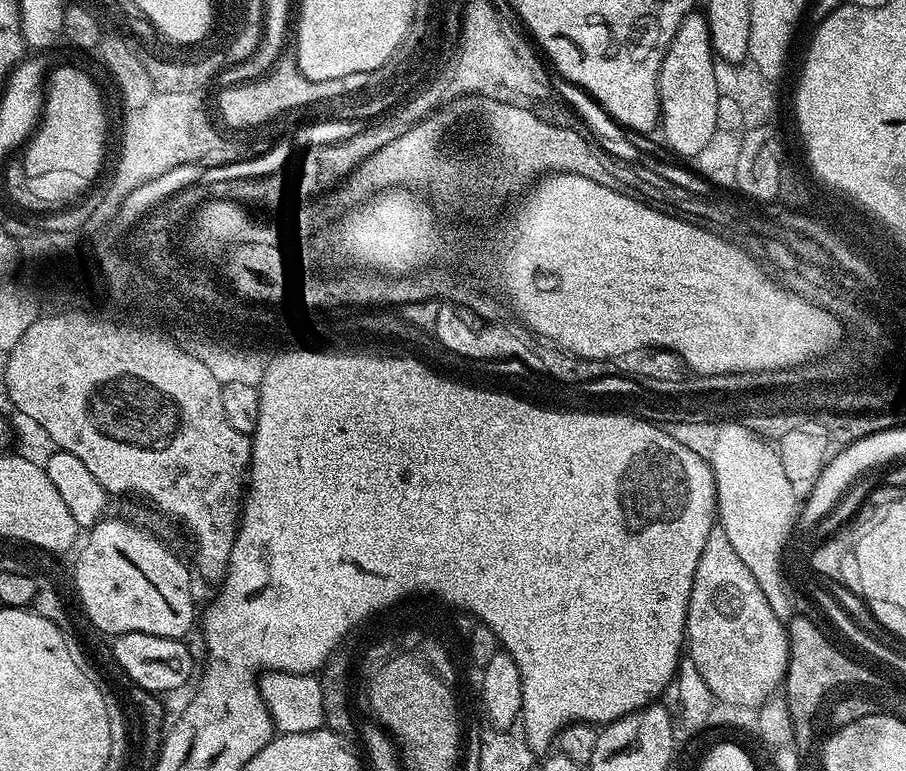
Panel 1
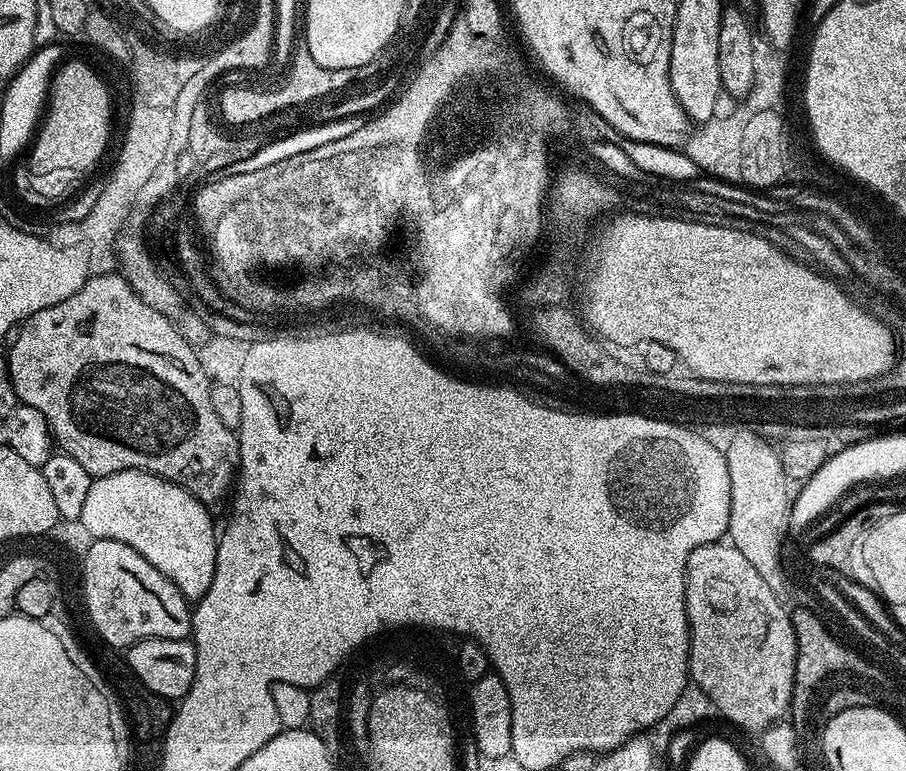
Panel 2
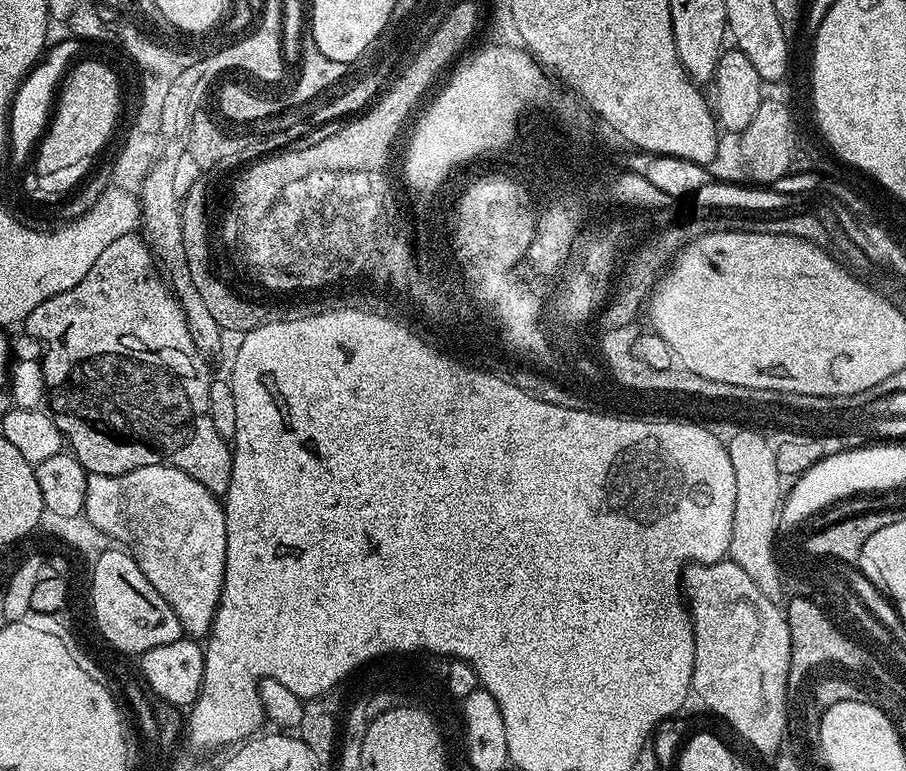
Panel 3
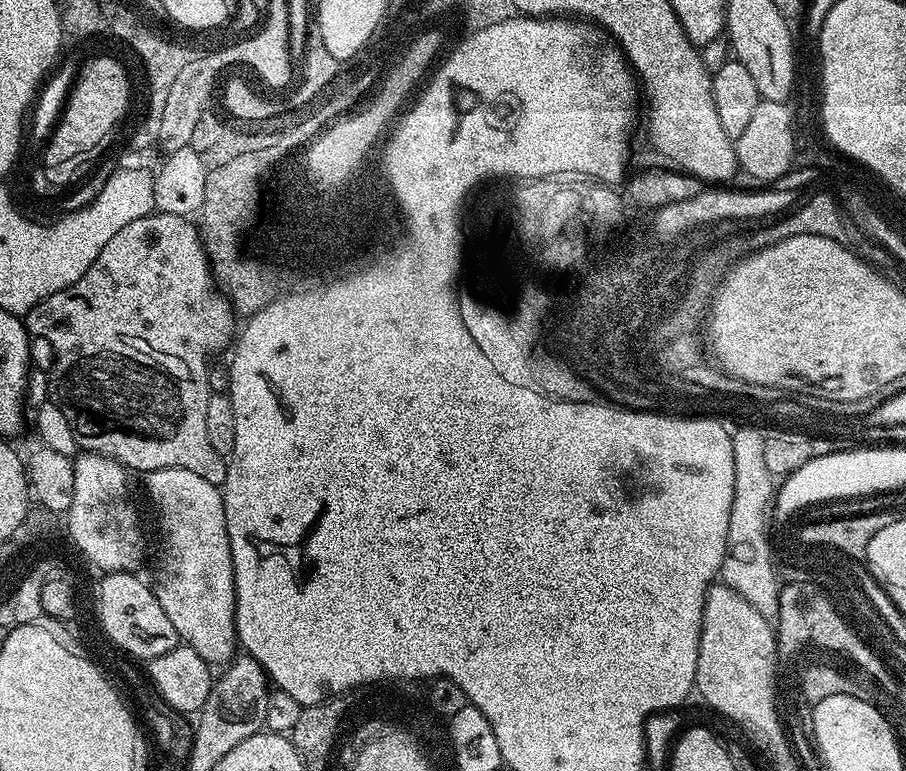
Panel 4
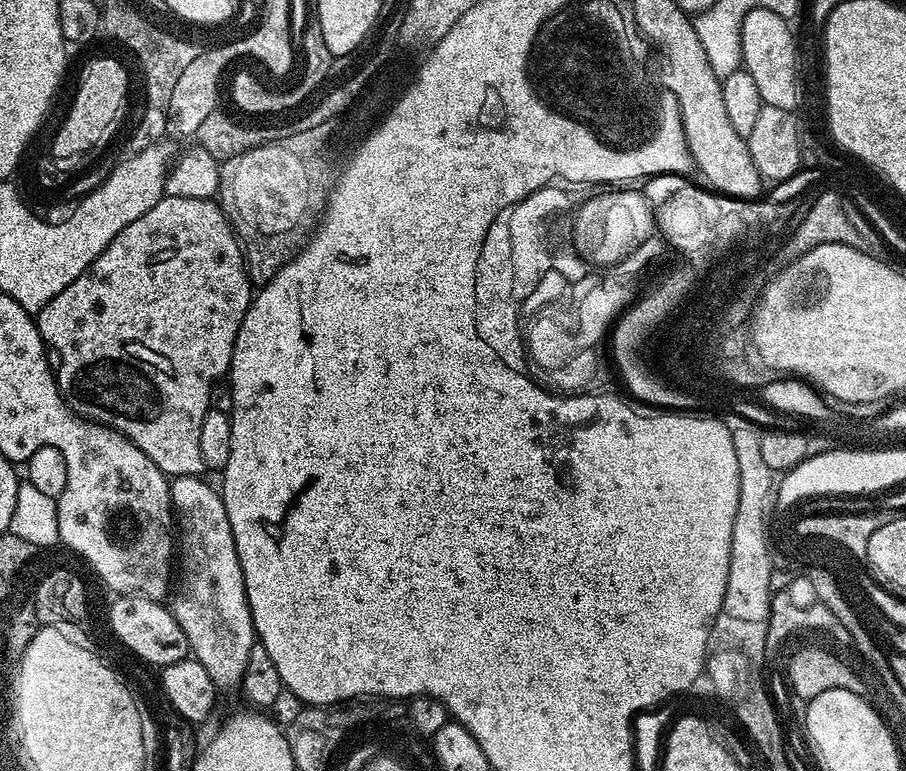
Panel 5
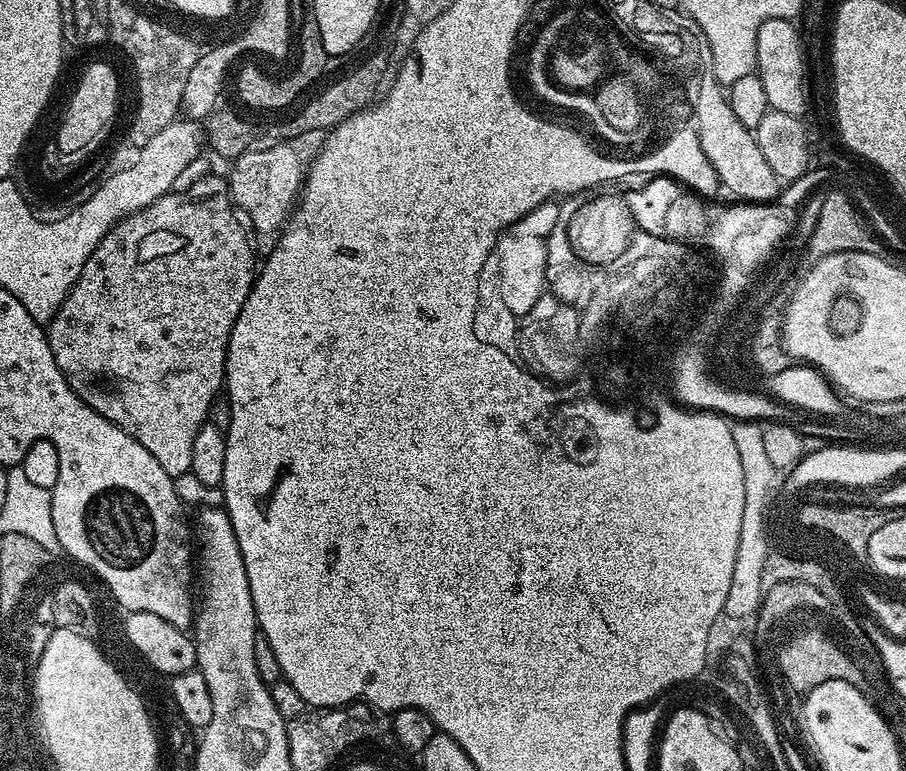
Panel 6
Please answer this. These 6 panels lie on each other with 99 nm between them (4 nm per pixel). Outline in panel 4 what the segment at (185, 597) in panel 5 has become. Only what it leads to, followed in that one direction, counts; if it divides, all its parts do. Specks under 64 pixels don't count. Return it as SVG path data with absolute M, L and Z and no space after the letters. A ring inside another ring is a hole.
M167 468L147 473L148 496L156 507L156 520L160 523L160 540L164 549L160 552L160 573L156 576L154 591L158 606L166 618L174 622L181 641L192 648L209 665L224 666L237 655L236 638L236 587L234 566L230 554L230 538L226 534L224 497L217 485L206 482L199 474L181 468Z

